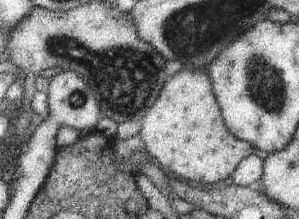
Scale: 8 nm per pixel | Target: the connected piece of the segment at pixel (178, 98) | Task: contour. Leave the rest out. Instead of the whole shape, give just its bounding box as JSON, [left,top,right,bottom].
[137,67,253,184]

